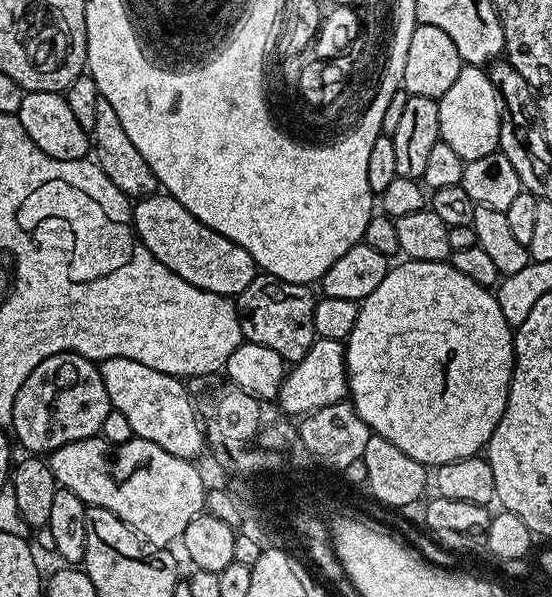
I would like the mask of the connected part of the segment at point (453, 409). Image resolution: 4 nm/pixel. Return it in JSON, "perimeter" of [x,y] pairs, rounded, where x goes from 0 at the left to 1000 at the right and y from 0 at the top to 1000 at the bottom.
{"perimeter":[[[737,434],[728,441],[732,444],[723,444],[717,451],[716,446],[703,449],[697,467],[690,467],[690,474],[683,474],[683,487],[676,487],[667,497],[658,499],[650,514],[650,526],[647,528],[647,541],[639,548],[636,559],[625,566],[625,583],[629,586],[629,628],[632,633],[634,650],[638,653],[652,652],[652,655],[658,657],[683,683],[687,683],[687,692],[694,697],[696,709],[717,725],[714,730],[721,734],[732,747],[746,749],[745,745],[754,745],[755,750],[766,752],[768,760],[764,759],[764,764],[772,767],[775,774],[788,772],[786,776],[801,776],[804,772],[824,771],[830,765],[859,765],[877,750],[877,747],[880,747],[882,737],[886,737],[893,729],[893,722],[900,715],[900,709],[915,688],[915,675],[918,673],[918,663],[922,662],[922,648],[926,647],[926,625],[933,618],[933,568],[929,563],[929,548],[920,541],[917,528],[911,526],[911,516],[904,511],[902,496],[899,496],[891,486],[888,491],[888,487],[882,486],[888,482],[884,482],[877,472],[859,471],[846,457],[828,454],[810,437],[746,437]]]}

